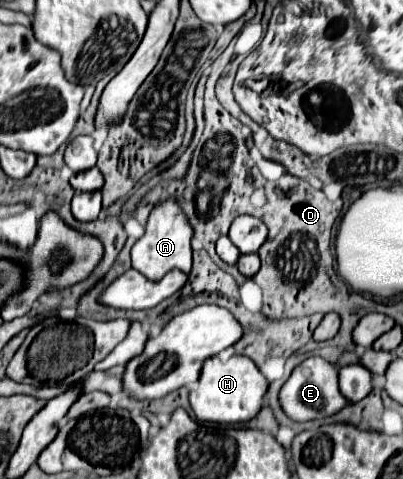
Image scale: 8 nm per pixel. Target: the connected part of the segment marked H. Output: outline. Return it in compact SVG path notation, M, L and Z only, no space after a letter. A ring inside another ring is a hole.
M213 356L205 360L197 386L189 392L189 402L195 418L201 422L237 424L251 420L261 410L261 398L265 396L265 392L267 380L257 370L253 360L245 356L231 356L229 360Z

